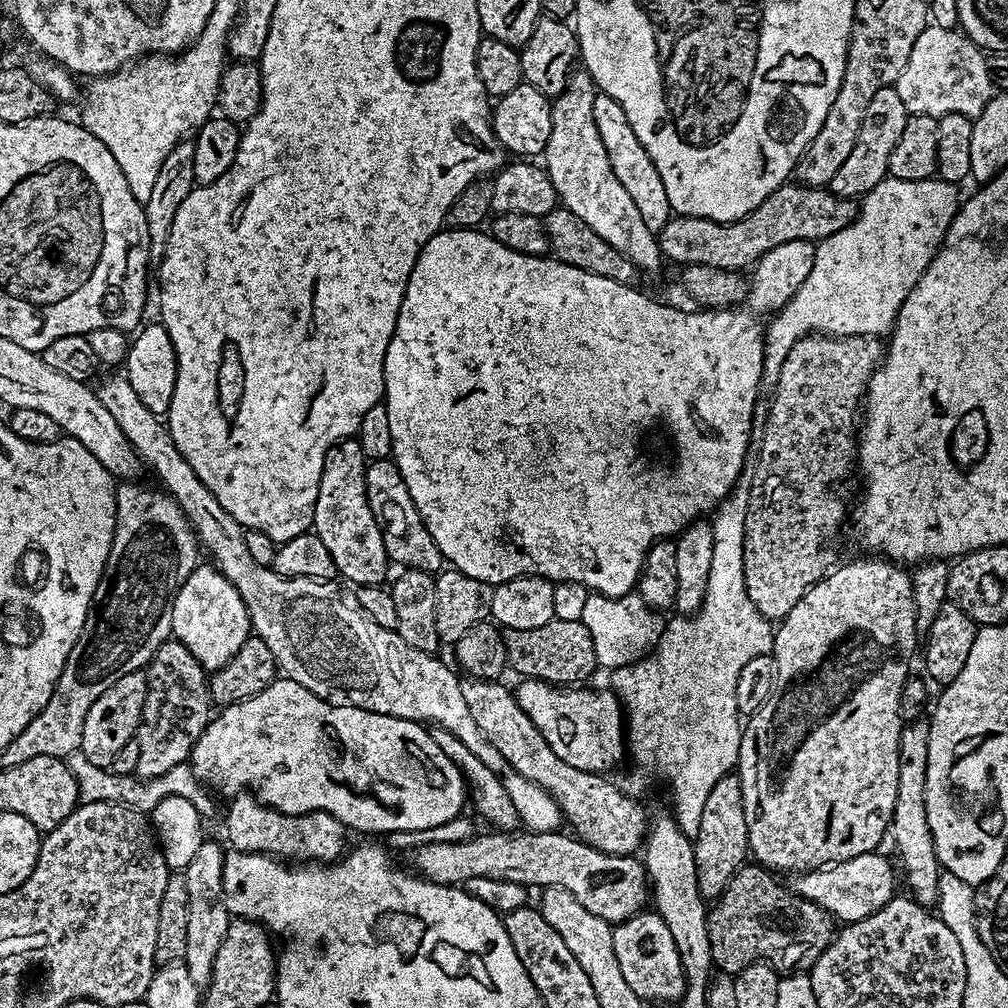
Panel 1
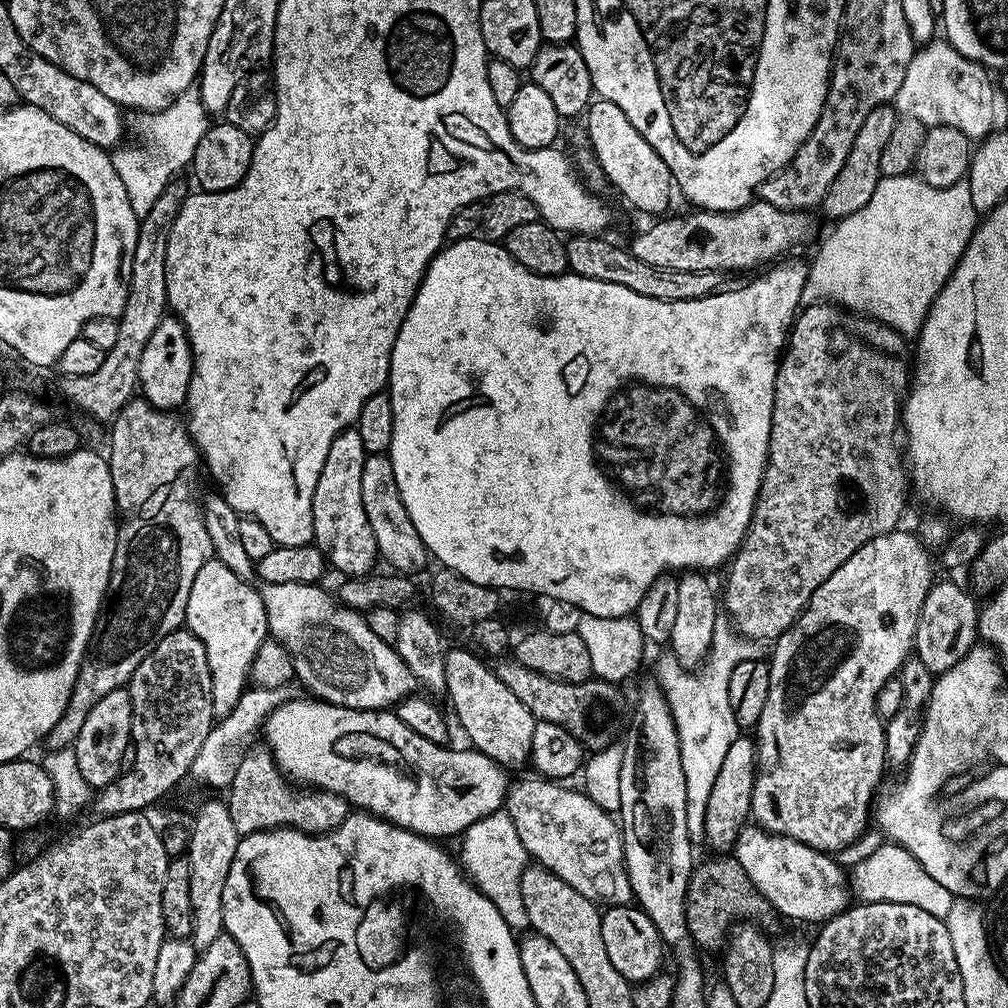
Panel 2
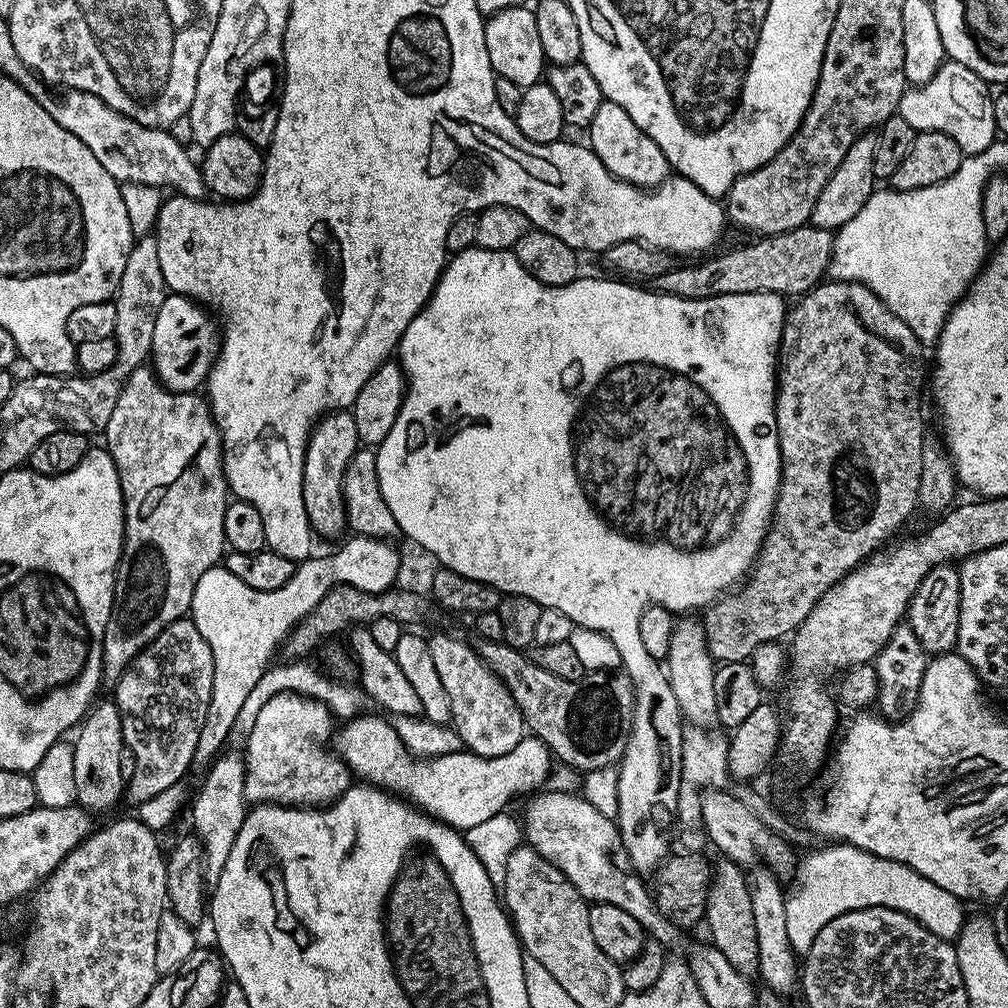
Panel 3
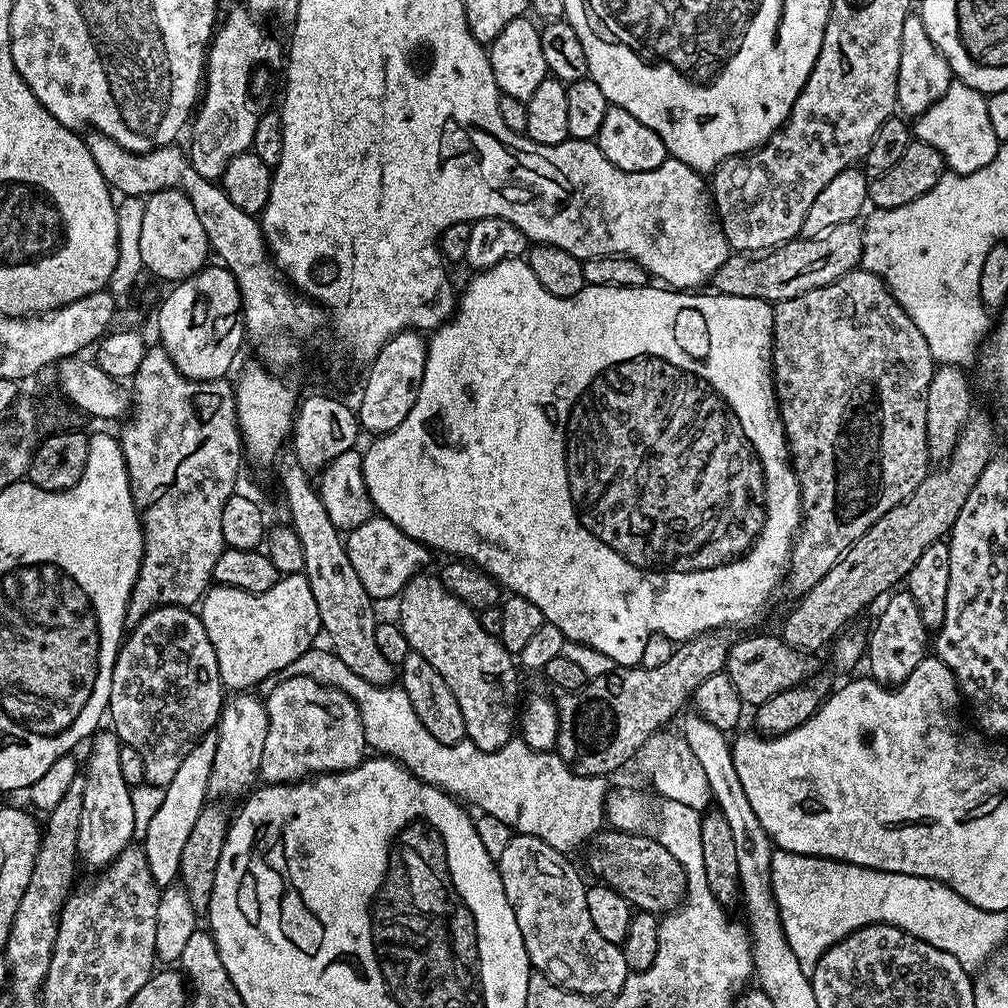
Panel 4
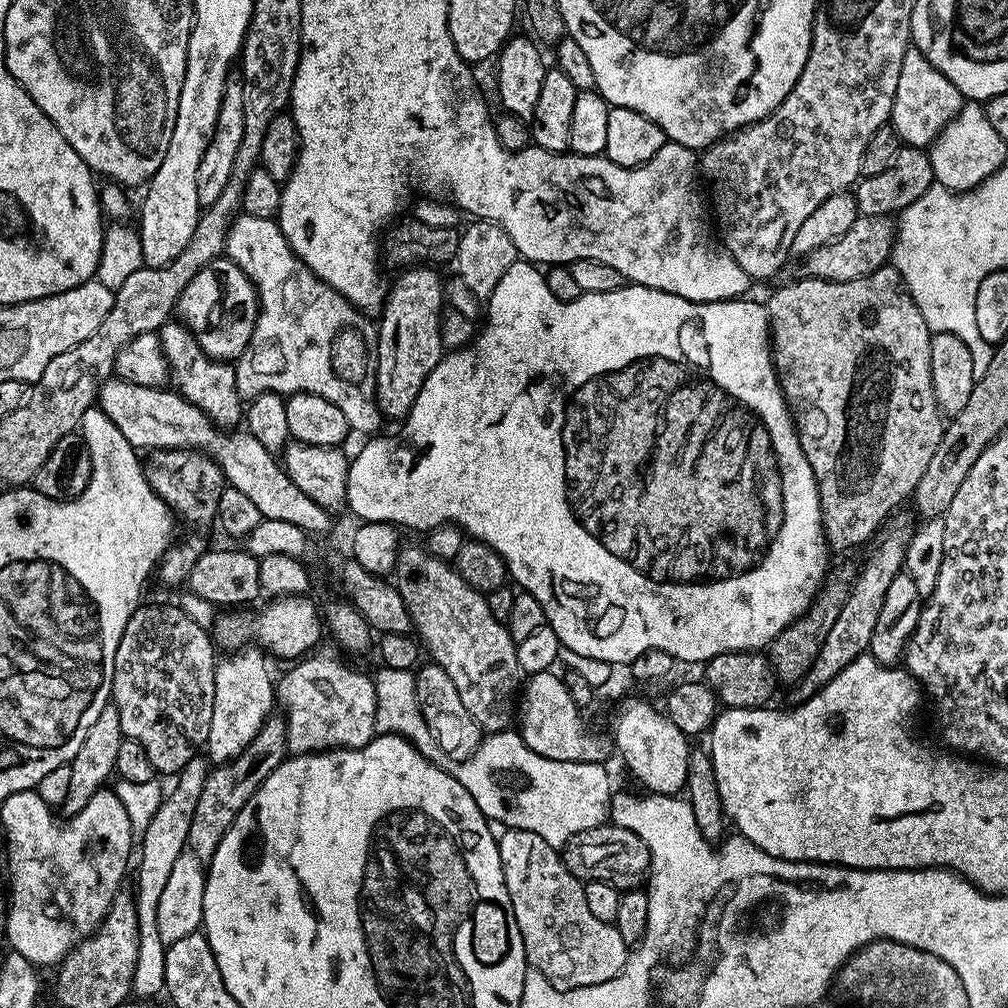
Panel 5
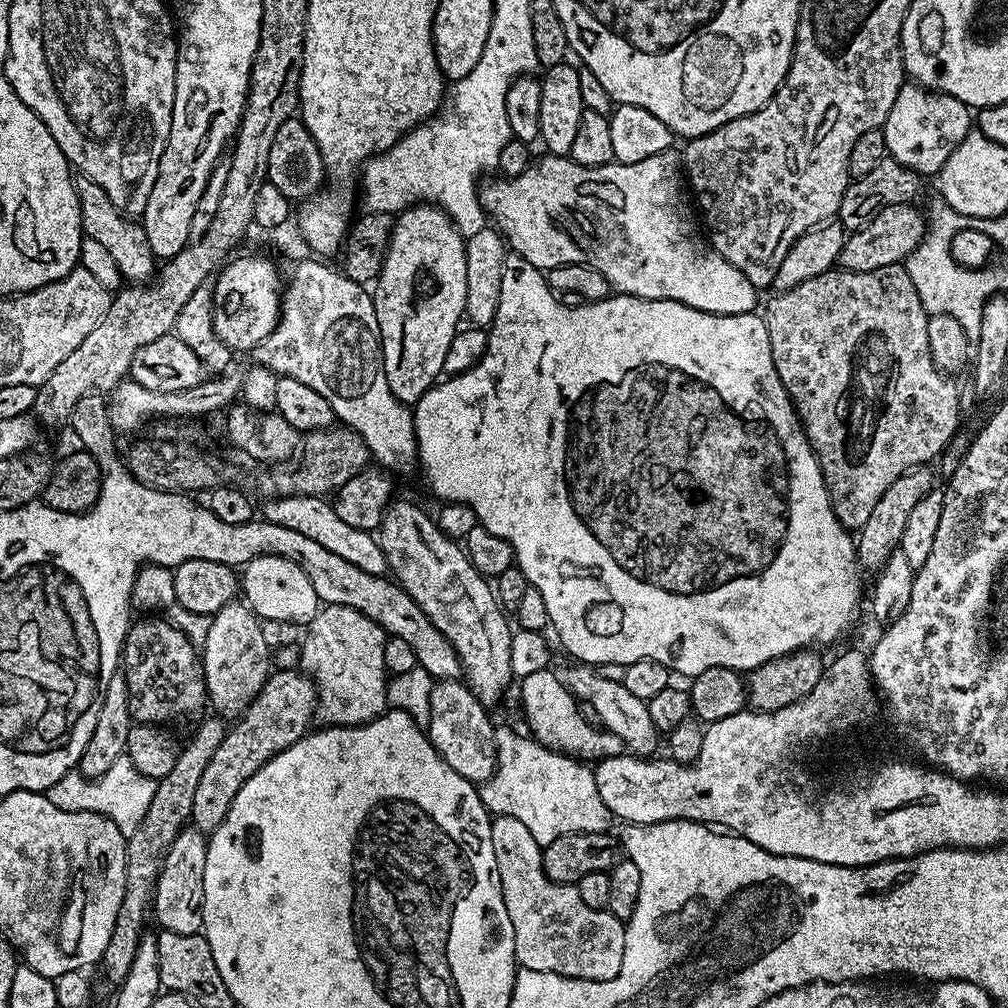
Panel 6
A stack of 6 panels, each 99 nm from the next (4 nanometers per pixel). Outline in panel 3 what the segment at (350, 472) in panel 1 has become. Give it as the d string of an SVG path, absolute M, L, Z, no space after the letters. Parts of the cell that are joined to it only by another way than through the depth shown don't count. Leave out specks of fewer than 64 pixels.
M337 410L317 421L317 428L313 429L308 440L302 474L302 500L306 502L306 514L317 537L325 536L328 540L339 541L345 535L348 511L344 505L344 475L359 447L357 426L349 411Z

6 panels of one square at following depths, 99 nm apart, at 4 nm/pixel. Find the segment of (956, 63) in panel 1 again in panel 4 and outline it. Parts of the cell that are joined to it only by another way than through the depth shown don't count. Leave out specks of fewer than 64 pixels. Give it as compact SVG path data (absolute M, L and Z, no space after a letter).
M953 82L946 90L946 94L942 94L942 98L938 98L934 106L930 106L930 110L915 117L915 139L934 146L942 154L945 165L959 176L972 174L974 170L982 170L982 166L994 162L1001 146L1000 139L990 126L987 105L988 96L985 93L965 84Z

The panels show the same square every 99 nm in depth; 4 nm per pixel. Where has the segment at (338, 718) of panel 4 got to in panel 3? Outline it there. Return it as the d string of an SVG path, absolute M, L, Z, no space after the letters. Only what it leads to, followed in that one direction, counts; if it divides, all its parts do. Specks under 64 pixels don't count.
M293 692L274 694L266 706L258 713L258 719L250 734L246 737L245 748L242 748L244 769L246 770L245 801L249 805L283 804L285 806L303 806L306 808L323 808L335 804L353 787L354 775L347 762L341 759L335 751L330 750L324 743L331 741L334 736L334 717L332 711L322 702L299 696Z

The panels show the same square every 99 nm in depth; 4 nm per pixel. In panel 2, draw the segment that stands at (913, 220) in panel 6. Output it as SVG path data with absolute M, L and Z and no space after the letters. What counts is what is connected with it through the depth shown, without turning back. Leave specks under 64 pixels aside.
M569 235L566 240L566 258L568 267L577 276L594 278L598 282L614 282L614 286L626 286L634 294L646 294L646 298L658 298L662 302L686 302L710 296L721 287L721 273L714 270L662 270L662 266L649 266L634 258L627 247L619 248L616 244L604 240L603 235Z

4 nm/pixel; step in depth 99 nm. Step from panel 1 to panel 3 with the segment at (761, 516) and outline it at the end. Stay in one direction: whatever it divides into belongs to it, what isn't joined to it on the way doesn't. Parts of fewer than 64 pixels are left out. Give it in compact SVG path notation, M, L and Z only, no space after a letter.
M829 279L827 282L821 282L815 288L804 293L799 297L797 308L789 307L784 317L784 329L782 330L782 338L780 339L780 351L778 353L778 375L776 377L776 425L778 426L778 434L780 435L780 492L776 496L776 505L772 511L772 522L768 526L768 532L764 536L764 545L760 547L760 553L756 555L756 562L752 565L752 571L748 573L746 579L735 590L729 591L720 597L703 613L702 623L704 625L704 633L708 639L708 652L711 654L713 661L720 664L738 664L747 661L751 657L752 651L763 644L774 644L783 641L785 638L791 637L792 633L800 627L801 622L810 614L810 610L814 610L814 606L822 598L822 594L826 594L826 590L830 590L836 585L846 573L852 571L857 564L861 563L865 558L871 557L874 550L881 547L880 544L895 528L900 527L908 518L912 511L917 511L919 478L922 473L922 446L926 435L924 429L924 420L920 417L920 399L926 396L926 376L924 380L924 352L919 338L914 334L914 330L910 330L910 326L906 326L906 322L902 322L902 318L898 318L898 314L894 314L887 306L878 298L878 294L874 294L865 284L855 284L849 280Z

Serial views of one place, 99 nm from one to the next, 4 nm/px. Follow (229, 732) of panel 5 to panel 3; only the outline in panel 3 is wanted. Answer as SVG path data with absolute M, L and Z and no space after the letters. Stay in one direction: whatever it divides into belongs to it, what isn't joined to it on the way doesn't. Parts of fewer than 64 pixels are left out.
M239 751L227 752L217 755L207 767L208 773L200 784L200 793L197 796L195 793L190 800L192 824L196 827L193 828L194 835L200 840L204 851L204 882L208 886L214 886L218 878L222 878L222 870L226 870L226 858L230 858L230 850L234 850L238 830L242 830L242 822L250 811L244 798L246 790L244 757Z

